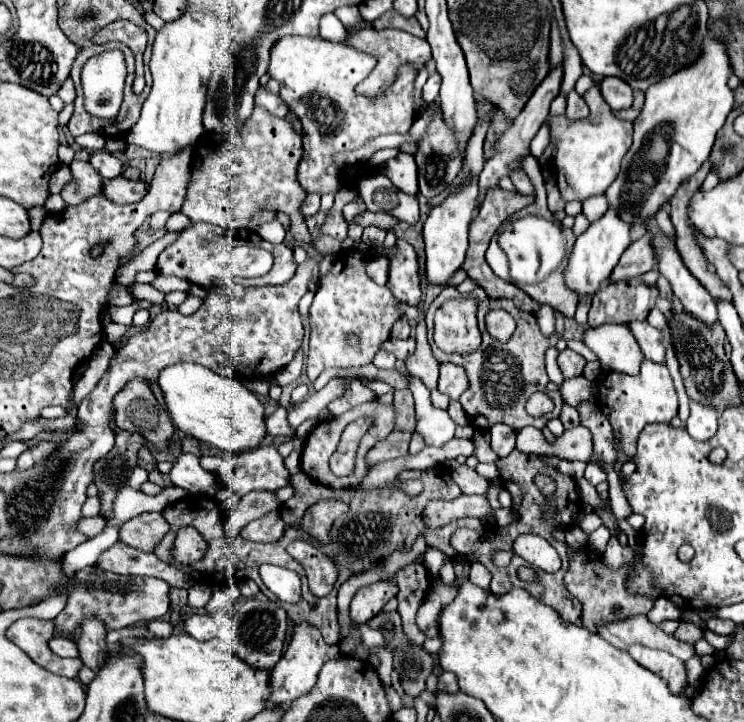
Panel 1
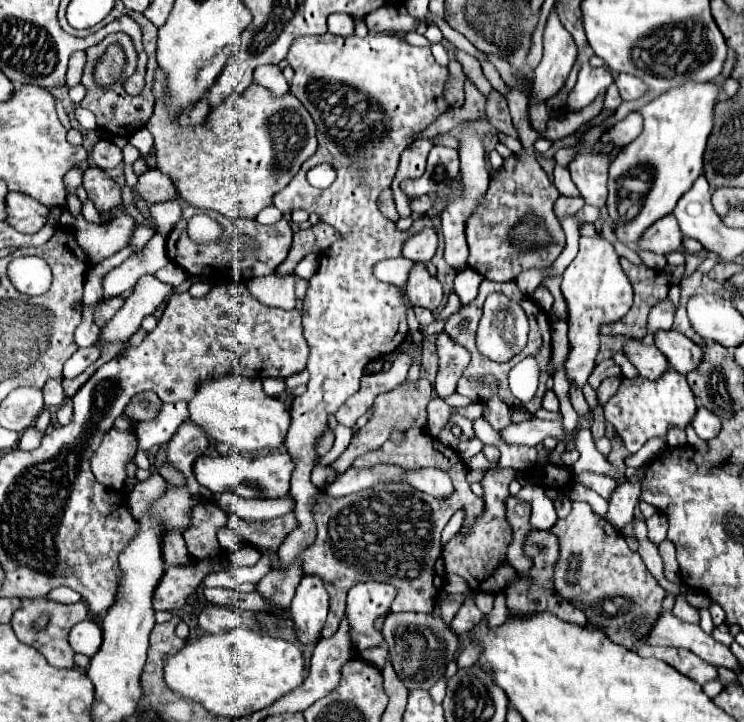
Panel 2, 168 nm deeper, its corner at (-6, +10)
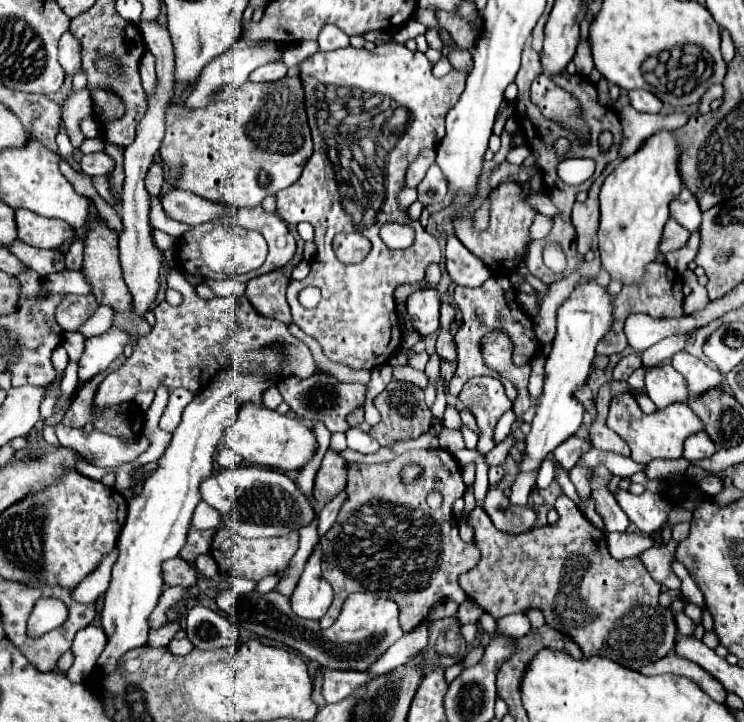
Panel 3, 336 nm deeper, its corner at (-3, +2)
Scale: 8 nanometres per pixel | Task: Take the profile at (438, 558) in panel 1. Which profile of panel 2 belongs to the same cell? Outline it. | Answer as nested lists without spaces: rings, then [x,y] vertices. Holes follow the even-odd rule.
[[[463,510],[457,511],[448,522],[447,526],[445,526],[445,530],[443,530],[443,534],[441,534],[441,548],[445,548],[447,546],[447,542],[457,534],[459,529],[461,528],[462,521],[464,518]]]

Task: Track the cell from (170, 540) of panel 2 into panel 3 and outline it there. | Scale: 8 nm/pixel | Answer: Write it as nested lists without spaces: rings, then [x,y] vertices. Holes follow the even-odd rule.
[[[180,556],[166,560],[162,564],[162,578],[166,586],[182,586],[182,588],[192,588],[198,582],[198,572],[194,568],[190,568],[190,564],[186,560],[182,560]]]

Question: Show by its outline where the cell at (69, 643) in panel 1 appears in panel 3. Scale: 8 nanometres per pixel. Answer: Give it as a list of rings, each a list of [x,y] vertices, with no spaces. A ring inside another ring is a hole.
[[[90,624],[90,626],[82,628],[74,638],[74,644],[72,644],[74,664],[66,672],[66,676],[72,682],[84,682],[92,674],[96,660],[100,658],[106,642],[108,642],[108,638],[106,638],[106,632],[102,630],[102,626]]]

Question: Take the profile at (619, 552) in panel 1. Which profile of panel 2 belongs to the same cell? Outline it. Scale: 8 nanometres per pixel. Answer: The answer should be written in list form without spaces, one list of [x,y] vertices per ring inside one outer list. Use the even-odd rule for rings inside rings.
[[[625,482],[613,490],[613,498],[609,498],[609,510],[605,514],[605,520],[615,526],[617,530],[623,530],[633,520],[633,508],[639,500],[639,486]]]

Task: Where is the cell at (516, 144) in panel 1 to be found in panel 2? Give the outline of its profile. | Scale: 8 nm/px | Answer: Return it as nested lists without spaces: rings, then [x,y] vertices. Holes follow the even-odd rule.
[[[551,12],[547,20],[543,44],[545,44],[543,60],[535,68],[535,78],[533,78],[535,102],[545,102],[553,98],[565,86],[577,56],[577,46],[571,34],[559,22],[555,12]]]

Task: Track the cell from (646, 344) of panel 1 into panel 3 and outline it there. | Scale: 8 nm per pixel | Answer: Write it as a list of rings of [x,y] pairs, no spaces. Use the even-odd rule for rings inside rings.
[[[678,352],[672,358],[674,358],[674,362],[672,362],[674,370],[678,370],[688,380],[688,386],[694,396],[702,396],[712,388],[726,390],[724,376],[718,370],[706,366],[700,358],[696,358],[688,352]]]

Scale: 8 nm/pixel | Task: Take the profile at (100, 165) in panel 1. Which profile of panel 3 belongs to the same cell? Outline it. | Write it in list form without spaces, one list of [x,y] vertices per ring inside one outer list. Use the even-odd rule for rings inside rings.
[[[104,152],[86,154],[80,160],[80,168],[88,176],[102,176],[102,174],[110,174],[114,170],[114,160],[110,156],[106,156]]]

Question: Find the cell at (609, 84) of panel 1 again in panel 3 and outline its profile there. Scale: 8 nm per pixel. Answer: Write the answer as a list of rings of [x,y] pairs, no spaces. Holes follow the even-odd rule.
[[[632,90],[628,92],[628,96],[630,96],[630,104],[638,112],[660,112],[662,110],[662,102],[646,90]]]

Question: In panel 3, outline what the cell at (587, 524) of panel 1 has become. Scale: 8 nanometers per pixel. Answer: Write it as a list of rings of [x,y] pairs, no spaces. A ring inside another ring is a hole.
[[[574,466],[570,470],[570,480],[582,498],[590,496],[590,474],[592,474],[592,468],[584,468],[584,466]]]

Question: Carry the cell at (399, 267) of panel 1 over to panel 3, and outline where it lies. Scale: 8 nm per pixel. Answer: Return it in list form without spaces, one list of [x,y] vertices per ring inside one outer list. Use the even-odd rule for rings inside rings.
[[[416,290],[408,302],[406,312],[412,318],[412,326],[420,336],[430,336],[440,324],[440,298],[436,290]]]

